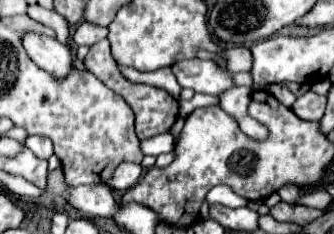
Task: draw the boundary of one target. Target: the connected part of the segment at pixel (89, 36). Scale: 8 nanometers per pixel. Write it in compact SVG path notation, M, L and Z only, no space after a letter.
M81 23L81 25L77 27L75 35L73 35L73 41L75 41L77 45L87 45L87 47L91 47L91 45L95 45L97 41L105 39L105 37L107 37L107 33L109 33L109 31L107 31L107 29L103 29L103 27Z

